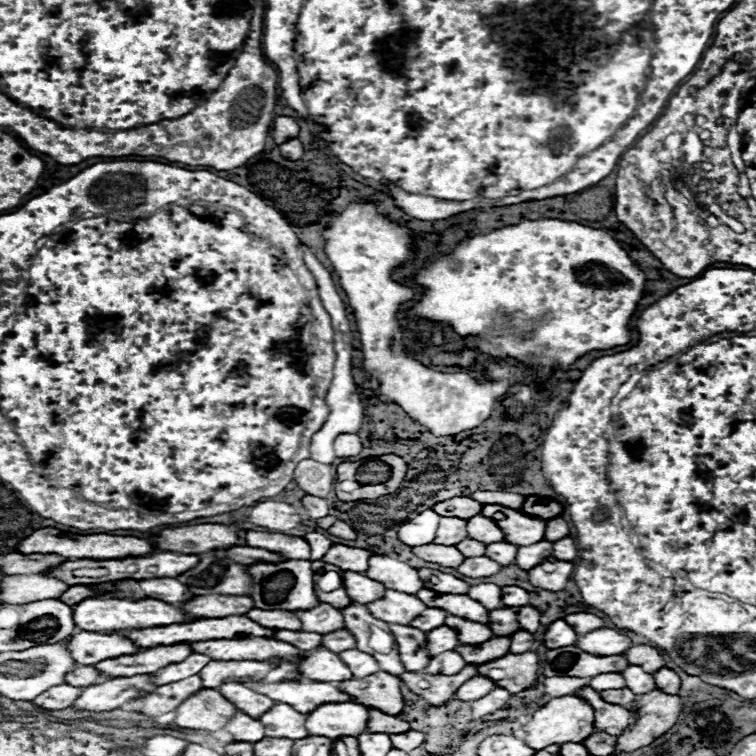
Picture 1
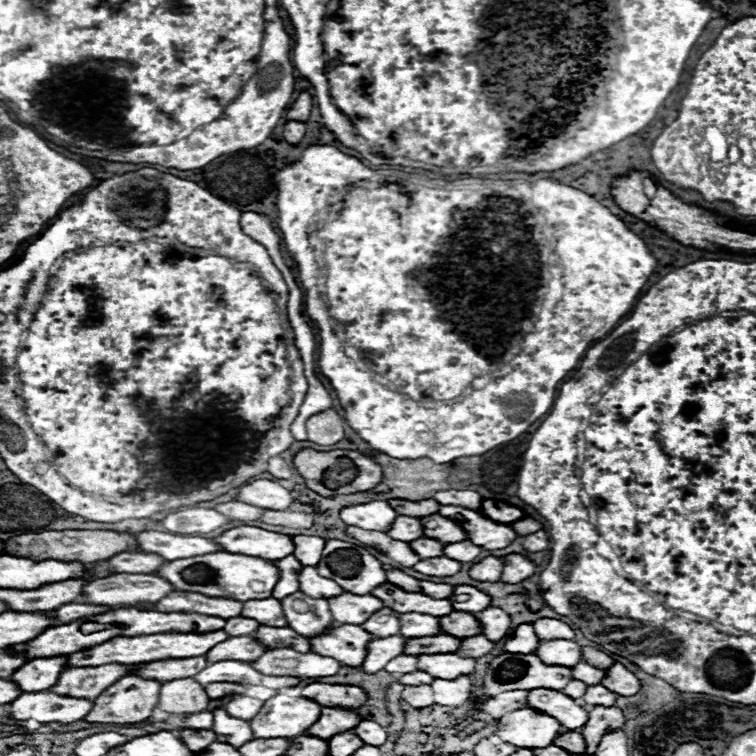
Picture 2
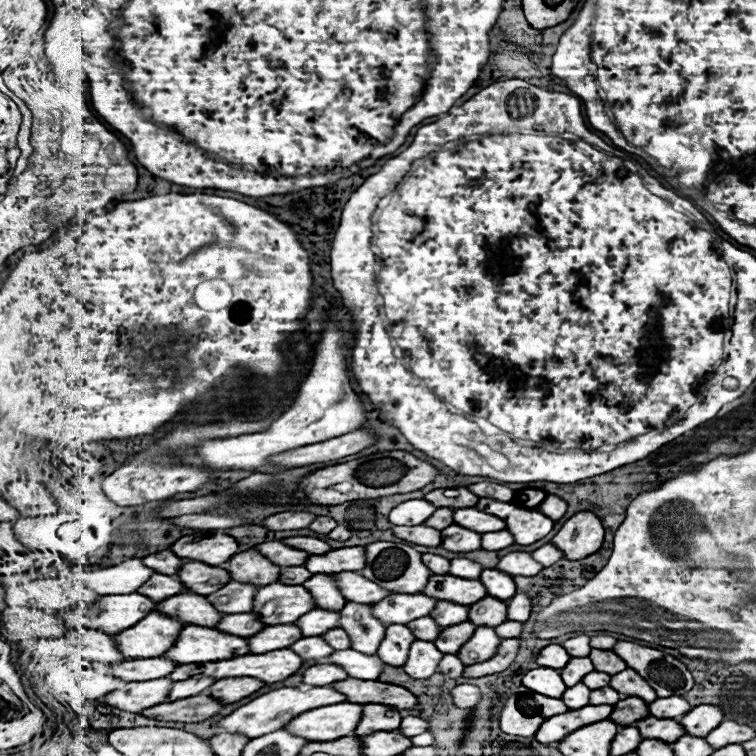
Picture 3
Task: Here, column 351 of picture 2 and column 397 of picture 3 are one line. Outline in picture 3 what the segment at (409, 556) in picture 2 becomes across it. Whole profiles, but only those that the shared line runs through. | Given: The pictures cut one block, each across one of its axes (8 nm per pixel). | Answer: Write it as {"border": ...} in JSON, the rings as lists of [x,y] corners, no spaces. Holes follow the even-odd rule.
{"border":[[[424,524],[420,526],[396,526],[394,534],[402,540],[420,544],[420,546],[440,546],[442,544],[442,534],[436,528],[428,528]]]}

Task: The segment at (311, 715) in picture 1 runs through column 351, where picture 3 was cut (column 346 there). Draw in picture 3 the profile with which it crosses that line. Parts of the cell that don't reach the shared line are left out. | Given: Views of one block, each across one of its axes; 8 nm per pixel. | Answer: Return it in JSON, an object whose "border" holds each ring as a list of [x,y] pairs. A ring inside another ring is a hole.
{"border":[[[340,702],[332,706],[314,708],[310,712],[304,712],[292,720],[286,728],[292,728],[298,736],[304,736],[310,742],[330,742],[338,740],[342,736],[352,736],[356,730],[356,724],[362,716],[362,704],[352,702]]]}

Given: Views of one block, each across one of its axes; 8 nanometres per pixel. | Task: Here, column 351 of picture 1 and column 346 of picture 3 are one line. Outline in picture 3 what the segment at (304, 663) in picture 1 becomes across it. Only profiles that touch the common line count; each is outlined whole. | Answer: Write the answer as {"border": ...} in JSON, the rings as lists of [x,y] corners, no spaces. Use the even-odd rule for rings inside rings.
{"border":[[[316,664],[304,672],[302,682],[310,686],[328,686],[346,678],[348,678],[348,672],[336,664]]]}

